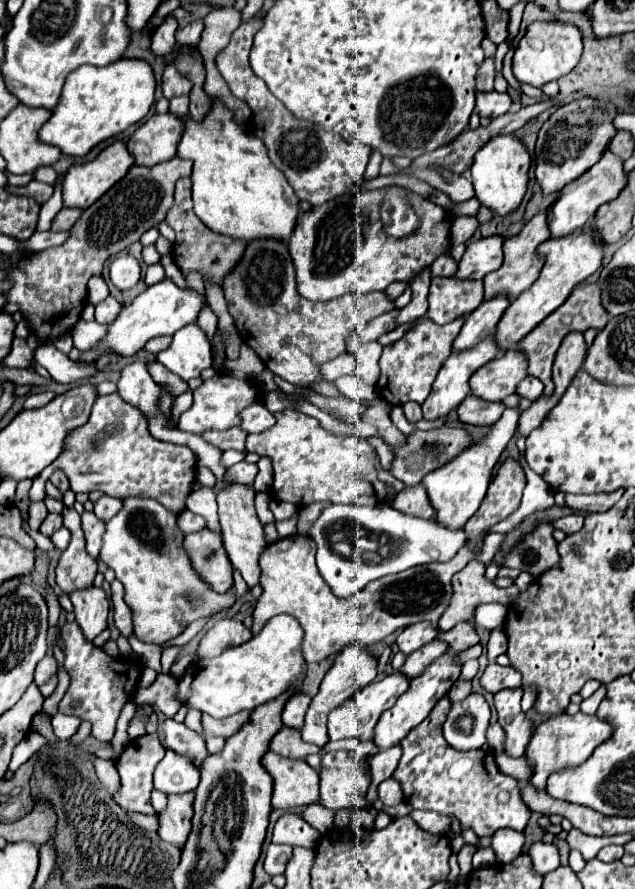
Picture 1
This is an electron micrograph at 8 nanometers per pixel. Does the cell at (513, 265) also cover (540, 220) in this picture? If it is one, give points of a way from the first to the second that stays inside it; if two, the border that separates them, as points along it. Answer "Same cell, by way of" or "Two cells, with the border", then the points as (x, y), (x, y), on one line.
Same cell, by way of (524, 243)

